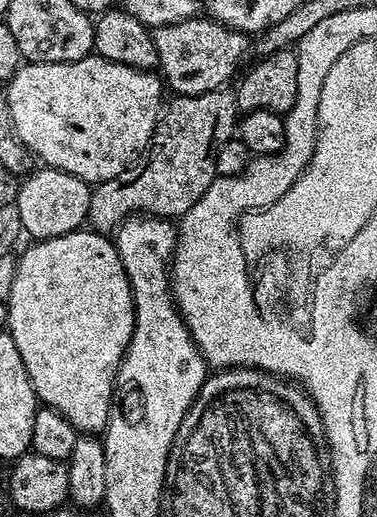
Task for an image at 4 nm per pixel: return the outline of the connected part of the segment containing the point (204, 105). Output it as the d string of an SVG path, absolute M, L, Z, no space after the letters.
M223 87L216 91L208 91L204 95L175 96L173 100L171 105L169 102L163 108L158 126L150 140L150 147L146 150L141 164L123 176L99 181L93 186L88 207L88 225L93 232L113 234L122 222L135 215L181 219L190 210L192 203L196 203L196 199L200 199L200 195L204 195L204 191L212 187L215 177L218 176L214 153L220 151L224 143L232 140L240 120L235 94L229 88Z

